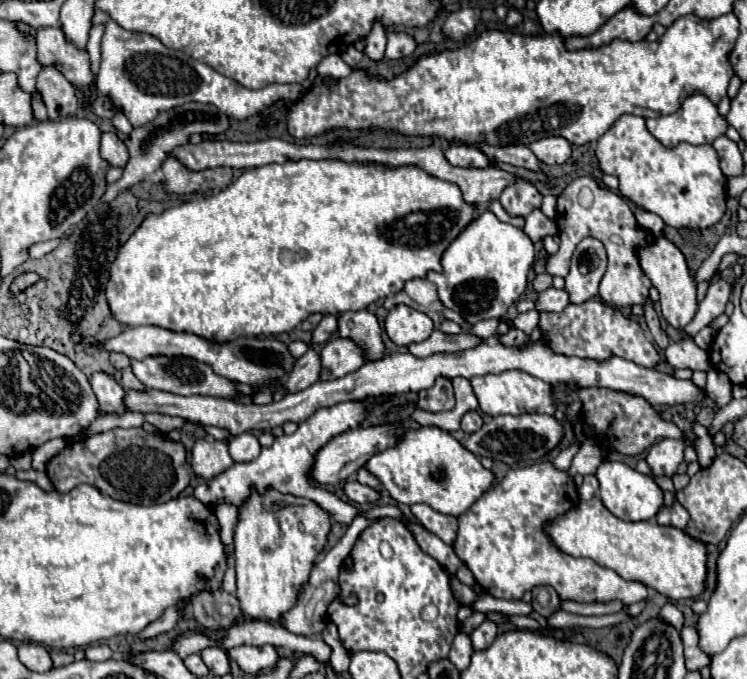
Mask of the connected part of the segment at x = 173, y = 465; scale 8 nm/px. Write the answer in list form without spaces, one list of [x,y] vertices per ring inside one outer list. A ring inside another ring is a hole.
[[[114,428],[68,444],[48,462],[46,474],[58,492],[90,484],[114,500],[150,506],[176,498],[188,486],[190,464],[180,442],[168,442],[162,434],[148,434],[142,428]]]

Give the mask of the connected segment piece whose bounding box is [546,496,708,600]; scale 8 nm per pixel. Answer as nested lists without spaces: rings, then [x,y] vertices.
[[[598,496],[580,502],[568,514],[546,526],[556,546],[570,556],[586,556],[614,570],[624,580],[638,580],[672,600],[700,598],[706,590],[706,544],[672,526],[650,522],[626,522],[614,516]]]

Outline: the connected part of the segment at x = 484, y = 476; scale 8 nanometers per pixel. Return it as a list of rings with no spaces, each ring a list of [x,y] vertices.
[[[426,426],[408,430],[394,448],[388,448],[366,462],[366,468],[382,482],[390,496],[400,504],[424,502],[440,514],[462,516],[470,506],[494,484],[492,470],[486,470],[480,460],[464,450],[450,432]]]

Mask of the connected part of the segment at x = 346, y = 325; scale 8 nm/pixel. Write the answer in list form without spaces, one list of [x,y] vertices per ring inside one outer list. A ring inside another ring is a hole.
[[[368,310],[358,312],[342,312],[338,316],[338,332],[344,338],[352,338],[366,352],[368,360],[376,360],[384,356],[384,344],[380,338],[378,318]]]

